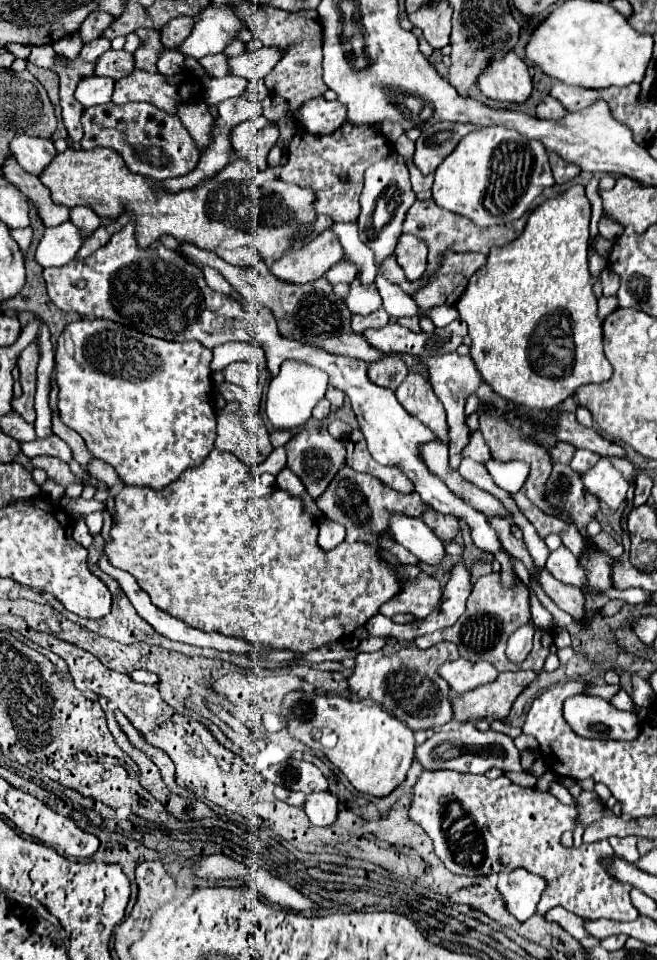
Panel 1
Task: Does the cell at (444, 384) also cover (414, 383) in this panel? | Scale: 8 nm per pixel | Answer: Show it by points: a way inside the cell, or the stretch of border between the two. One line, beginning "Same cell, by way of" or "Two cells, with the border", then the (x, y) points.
Two cells, with the border (426, 377), (433, 385), (436, 397), (439, 397), (446, 410), (446, 421), (449, 427), (448, 443)

